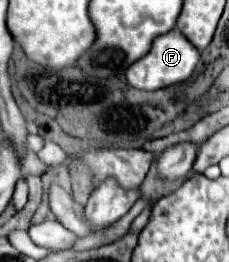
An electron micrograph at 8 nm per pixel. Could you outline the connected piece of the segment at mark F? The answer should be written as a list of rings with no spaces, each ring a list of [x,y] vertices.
[[[171,29],[169,33],[153,39],[151,51],[145,57],[141,57],[139,61],[135,61],[127,69],[125,75],[127,75],[127,81],[131,87],[145,89],[145,91],[157,91],[157,89],[163,89],[163,87],[169,87],[169,85],[189,79],[197,61],[199,61],[199,51],[187,41],[187,37],[183,33],[179,33],[177,29]]]

